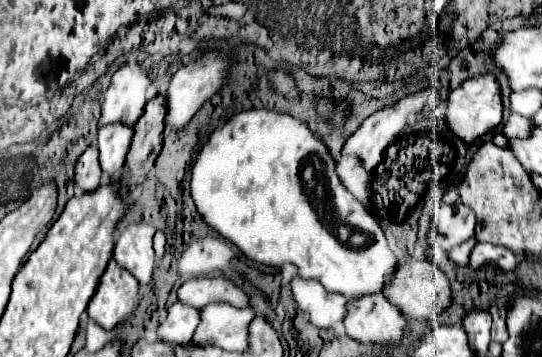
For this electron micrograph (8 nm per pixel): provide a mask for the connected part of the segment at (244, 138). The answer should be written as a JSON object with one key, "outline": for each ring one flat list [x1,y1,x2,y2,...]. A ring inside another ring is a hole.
{"outline":[[246,110,232,116,222,128,214,130,202,146,192,168,190,188,200,216,224,238,234,242,250,260,266,266,282,266,286,262,296,264,302,278,316,278,326,290,344,294,346,298,382,290,398,262,388,248,378,220,338,178,336,162,326,144,304,122,288,114]]}

